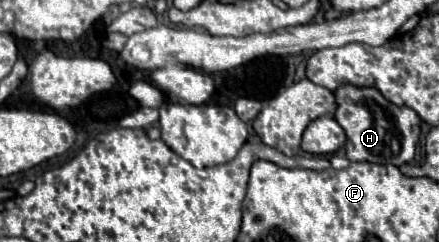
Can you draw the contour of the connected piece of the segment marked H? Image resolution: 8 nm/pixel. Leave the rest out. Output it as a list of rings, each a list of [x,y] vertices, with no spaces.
[[[343,86],[335,90],[337,112],[335,120],[343,124],[347,134],[345,152],[351,162],[375,162],[375,164],[395,164],[401,166],[411,162],[415,156],[417,140],[421,134],[421,120],[411,108],[399,108],[383,98],[375,88],[353,88]]]

